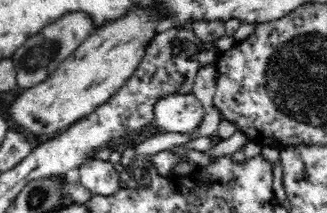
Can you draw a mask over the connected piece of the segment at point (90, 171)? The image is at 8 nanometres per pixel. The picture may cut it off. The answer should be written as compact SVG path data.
M96 157L78 168L80 183L92 192L92 195L113 195L118 189L118 175L114 167Z

